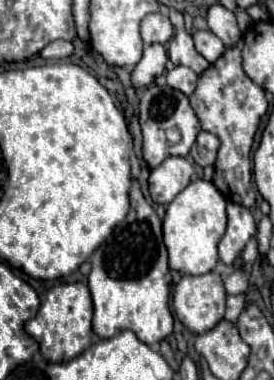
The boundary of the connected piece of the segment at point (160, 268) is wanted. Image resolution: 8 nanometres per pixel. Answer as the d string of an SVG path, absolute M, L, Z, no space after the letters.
M133 178L133 188L129 192L131 210L121 224L115 226L113 234L93 252L91 256L91 272L89 272L89 292L93 298L93 332L99 338L117 336L117 332L131 330L145 344L155 344L167 338L173 332L173 316L169 310L169 294L171 294L171 270L167 266L167 250L161 234L161 220L153 206L145 200L139 180Z

